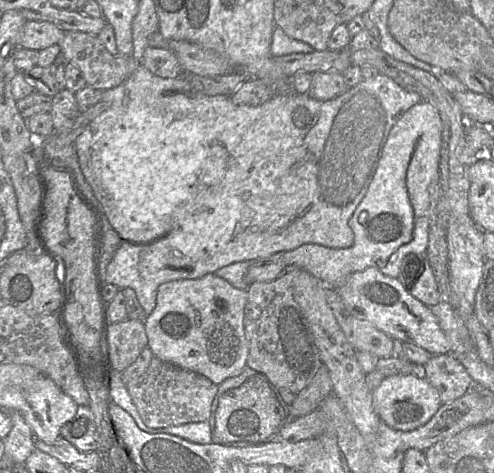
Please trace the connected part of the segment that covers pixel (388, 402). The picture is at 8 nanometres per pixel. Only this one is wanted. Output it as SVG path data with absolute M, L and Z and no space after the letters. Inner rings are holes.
M412 373L386 376L384 380L380 383L380 385L372 390L372 400L373 400L374 409L378 414L378 416L380 417L381 421L387 426L389 426L390 428L399 431L411 431L426 424L443 404L438 394L438 391L426 380L426 378L422 375L417 375Z

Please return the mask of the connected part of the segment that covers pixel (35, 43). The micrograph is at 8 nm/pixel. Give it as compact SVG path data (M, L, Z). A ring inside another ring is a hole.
M27 20L22 29L20 46L31 50L42 50L58 44L64 30L50 22Z

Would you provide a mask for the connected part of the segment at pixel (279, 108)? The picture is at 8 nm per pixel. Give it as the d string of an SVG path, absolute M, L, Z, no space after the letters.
M139 66L137 73L120 85L103 90L101 101L109 102L109 107L91 121L74 142L80 168L99 202L102 216L123 239L107 265L103 282L114 282L119 289L132 288L148 316L156 307L157 290L165 282L201 278L232 263L269 258L305 244L330 248L352 246L354 233L349 226L349 219L368 190L388 134L398 119L422 100L418 93L401 87L388 76L378 74L372 79L363 79L330 100L317 100L308 93L297 93L291 87L289 92L274 95L261 105L238 105L230 96L196 93L182 78L162 78Z

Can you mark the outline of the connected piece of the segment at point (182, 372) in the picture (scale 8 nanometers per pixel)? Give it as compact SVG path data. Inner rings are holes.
M149 346L122 372L124 384L141 416L151 428L209 421L219 385L207 377L160 360Z

